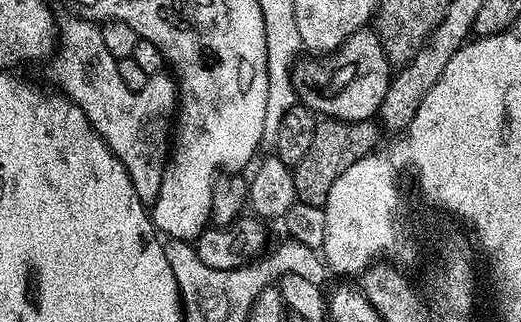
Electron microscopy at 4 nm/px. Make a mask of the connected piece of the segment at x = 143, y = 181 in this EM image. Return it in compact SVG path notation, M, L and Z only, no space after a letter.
M72 18L66 23L62 22L59 27L59 46L55 51L57 60L53 63L53 79L58 84L54 84L62 95L66 95L72 103L79 105L79 109L83 109L87 121L91 121L91 125L99 133L99 137L103 137L111 153L115 153L115 157L123 161L123 169L127 169L137 196L146 205L152 205L159 197L165 165L171 152L171 128L174 126L175 112L178 109L177 84L168 74L162 73L150 77L147 85L143 85L143 89L127 89L127 85L123 85L123 77L119 77L118 59L111 57L107 45L103 45L100 26L87 19Z

